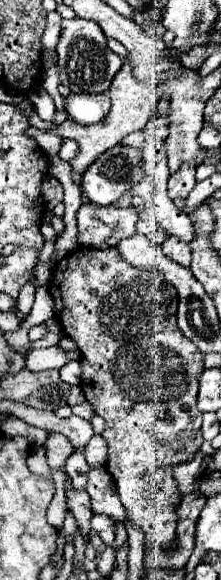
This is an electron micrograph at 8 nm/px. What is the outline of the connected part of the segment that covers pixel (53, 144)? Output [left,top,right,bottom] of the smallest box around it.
[28,128,62,158]

